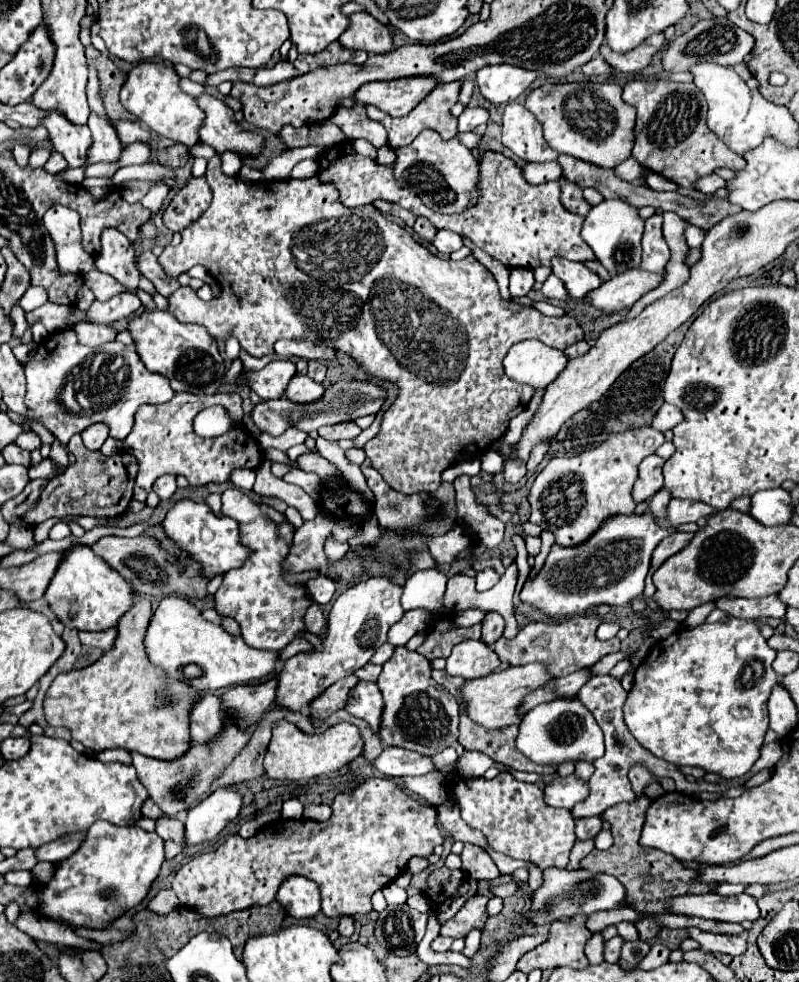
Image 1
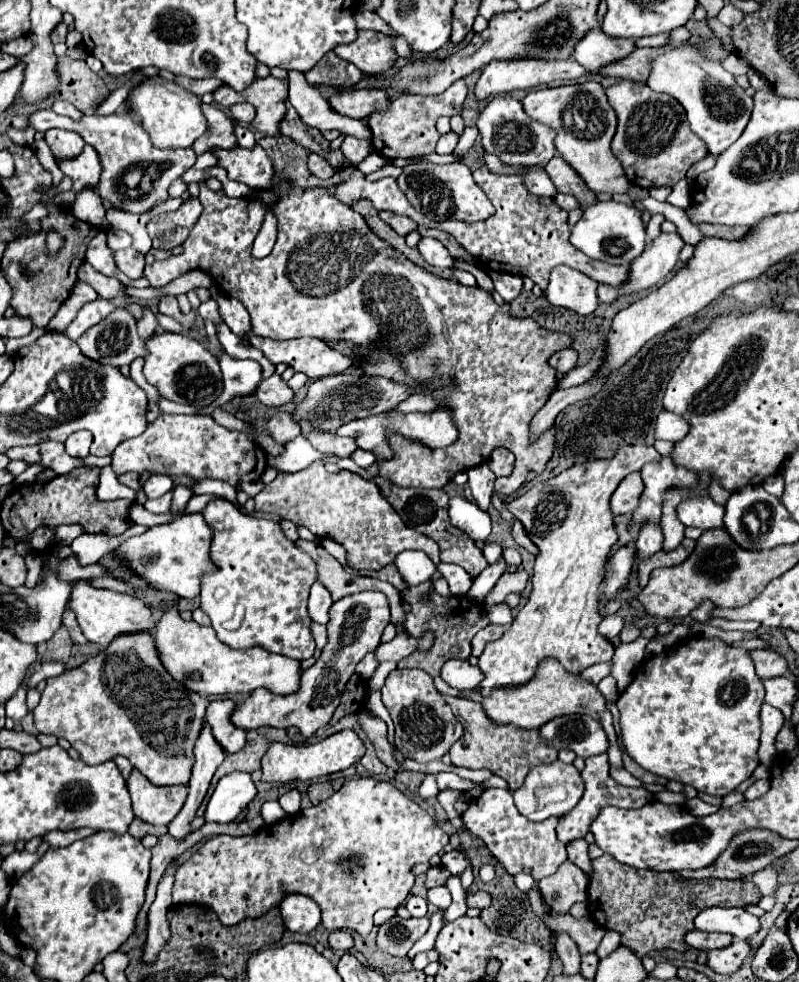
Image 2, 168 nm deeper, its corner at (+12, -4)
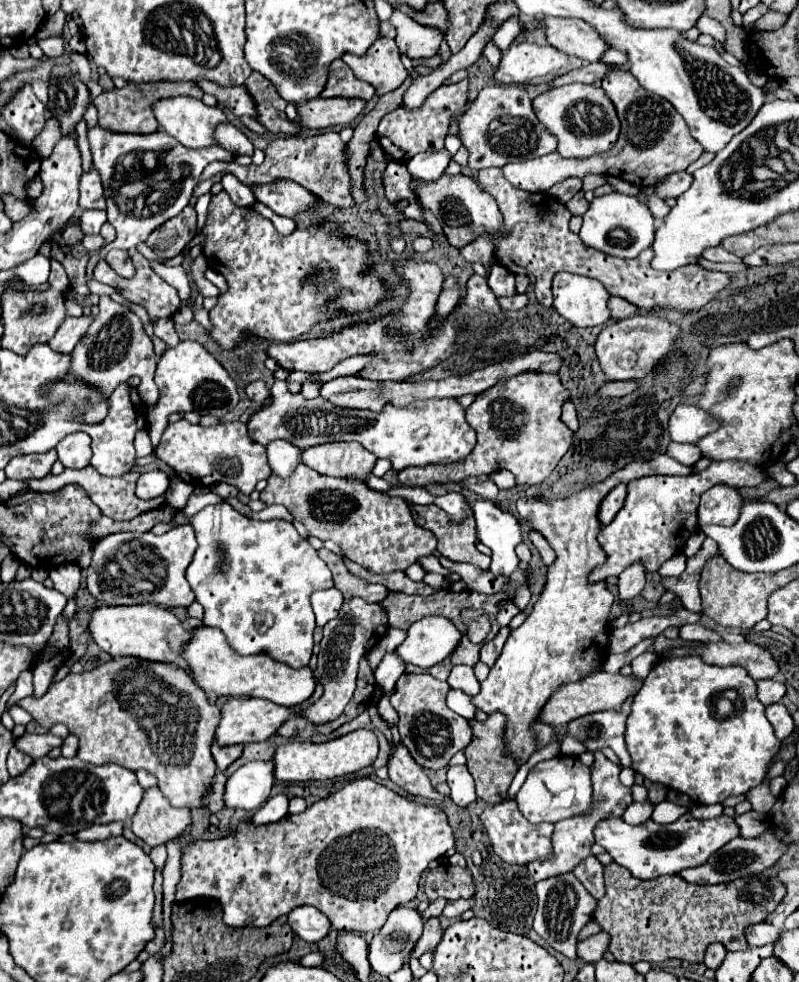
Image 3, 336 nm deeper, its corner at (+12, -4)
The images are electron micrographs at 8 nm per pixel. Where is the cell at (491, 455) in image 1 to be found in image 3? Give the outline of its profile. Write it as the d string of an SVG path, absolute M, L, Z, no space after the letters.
M487 500L469 501L474 509L478 539L492 549L492 575L510 577L518 569L518 557L514 547L522 541L520 525L514 515L500 511L494 503Z

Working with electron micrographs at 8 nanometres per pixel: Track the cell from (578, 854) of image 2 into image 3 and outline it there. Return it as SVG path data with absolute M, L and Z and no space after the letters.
M590 855L588 859L584 859L584 863L578 863L574 867L574 875L580 879L580 883L588 889L588 893L594 897L594 899L600 899L604 895L604 867L602 863Z

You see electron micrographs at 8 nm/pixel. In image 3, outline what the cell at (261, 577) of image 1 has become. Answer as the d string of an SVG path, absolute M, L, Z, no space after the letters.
M228 503L208 505L186 523L194 527L198 539L198 549L186 571L186 579L196 595L196 601L204 607L202 621L208 627L220 629L226 635L228 645L240 655L266 653L272 659L296 669L308 665L312 657L312 633L316 627L310 607L310 593L332 587L332 573L316 555L316 549L298 535L290 521L252 521Z

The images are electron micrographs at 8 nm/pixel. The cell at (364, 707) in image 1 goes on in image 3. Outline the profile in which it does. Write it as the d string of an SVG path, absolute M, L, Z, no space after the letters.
M392 743L392 755L388 759L388 773L390 779L406 789L410 795L420 795L432 799L436 791L432 789L424 769L410 757L408 749L402 743Z

